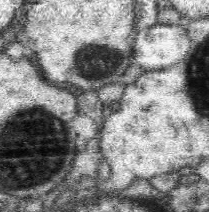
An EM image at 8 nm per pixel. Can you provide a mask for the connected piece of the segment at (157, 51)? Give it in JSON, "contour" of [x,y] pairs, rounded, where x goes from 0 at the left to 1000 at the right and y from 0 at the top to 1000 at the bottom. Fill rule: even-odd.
{"contour":[[[876,104],[746,113],[665,142],[632,184],[636,288],[694,330],[833,311],[885,278],[909,179]]]}

